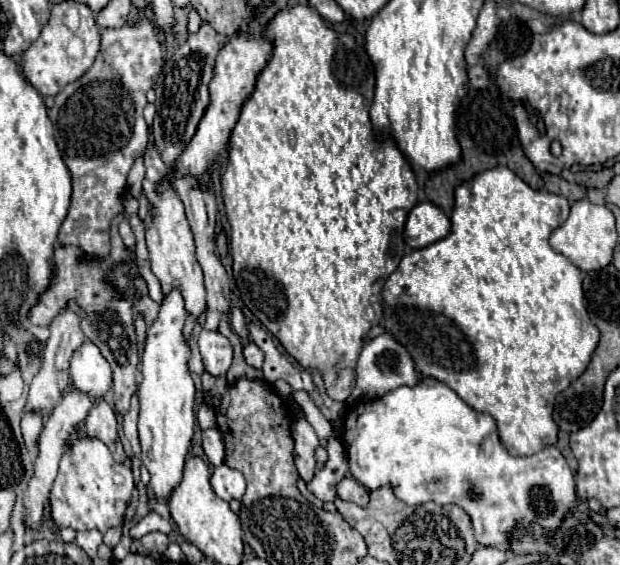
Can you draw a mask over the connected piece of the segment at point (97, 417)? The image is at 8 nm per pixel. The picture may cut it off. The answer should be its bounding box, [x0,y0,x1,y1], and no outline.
[67,399,127,463]

